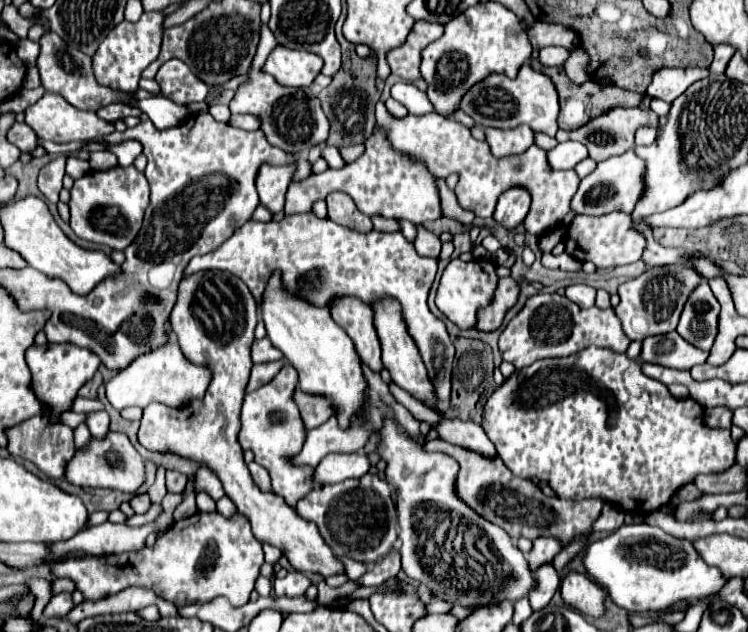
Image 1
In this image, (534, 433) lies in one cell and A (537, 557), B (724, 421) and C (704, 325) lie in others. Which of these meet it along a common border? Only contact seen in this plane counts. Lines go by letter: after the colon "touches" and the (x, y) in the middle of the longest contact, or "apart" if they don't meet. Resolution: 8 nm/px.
A: apart
B: touches (709, 426)
C: apart

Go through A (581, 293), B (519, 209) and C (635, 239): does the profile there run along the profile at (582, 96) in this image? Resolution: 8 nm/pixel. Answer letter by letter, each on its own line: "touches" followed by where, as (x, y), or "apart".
A: apart
B: apart
C: apart

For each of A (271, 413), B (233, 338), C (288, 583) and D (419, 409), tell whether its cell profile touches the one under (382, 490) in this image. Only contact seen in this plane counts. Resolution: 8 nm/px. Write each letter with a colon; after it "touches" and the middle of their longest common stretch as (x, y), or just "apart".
A: touches (303, 496)
B: touches (318, 530)
C: apart
D: apart

